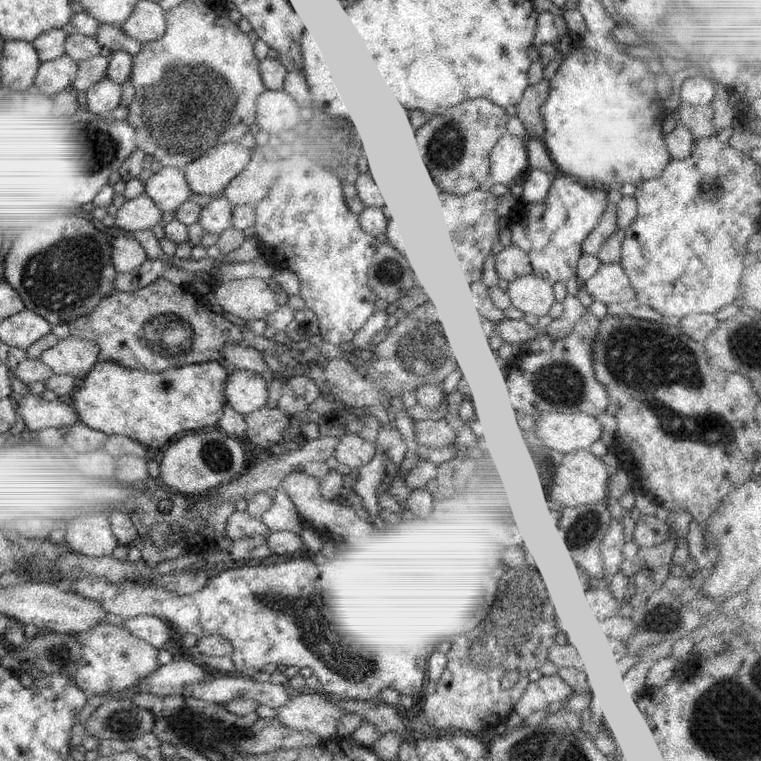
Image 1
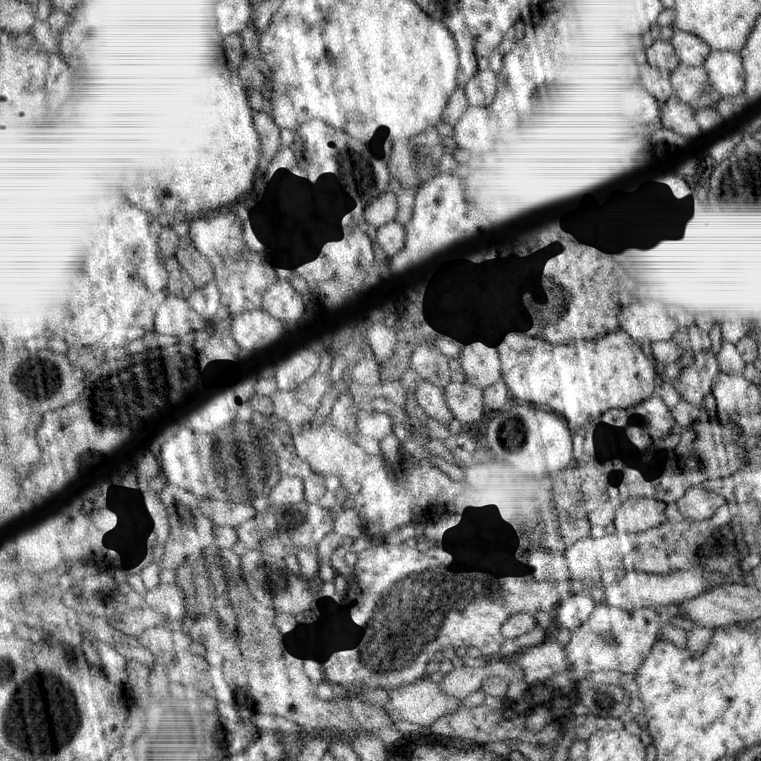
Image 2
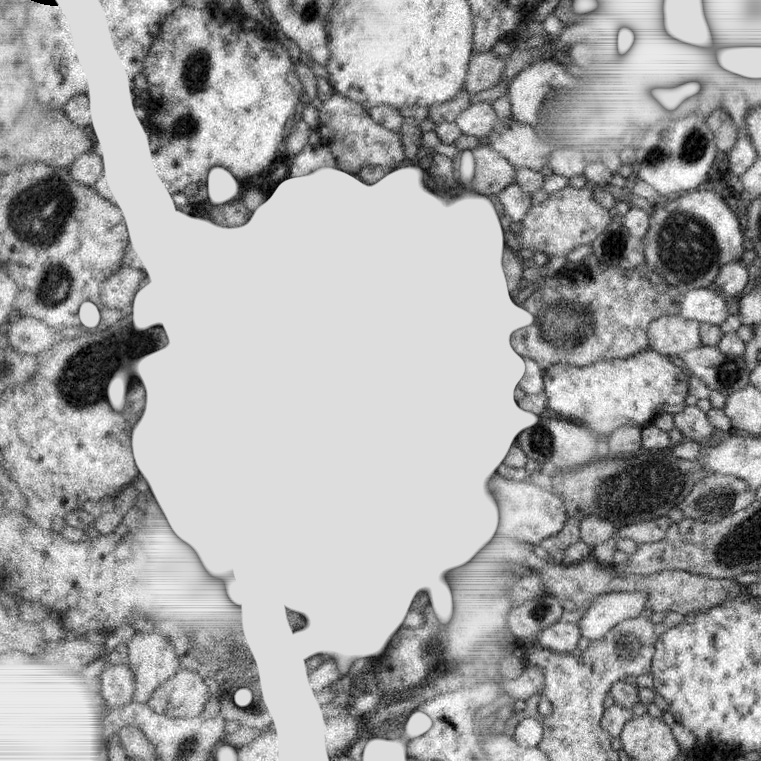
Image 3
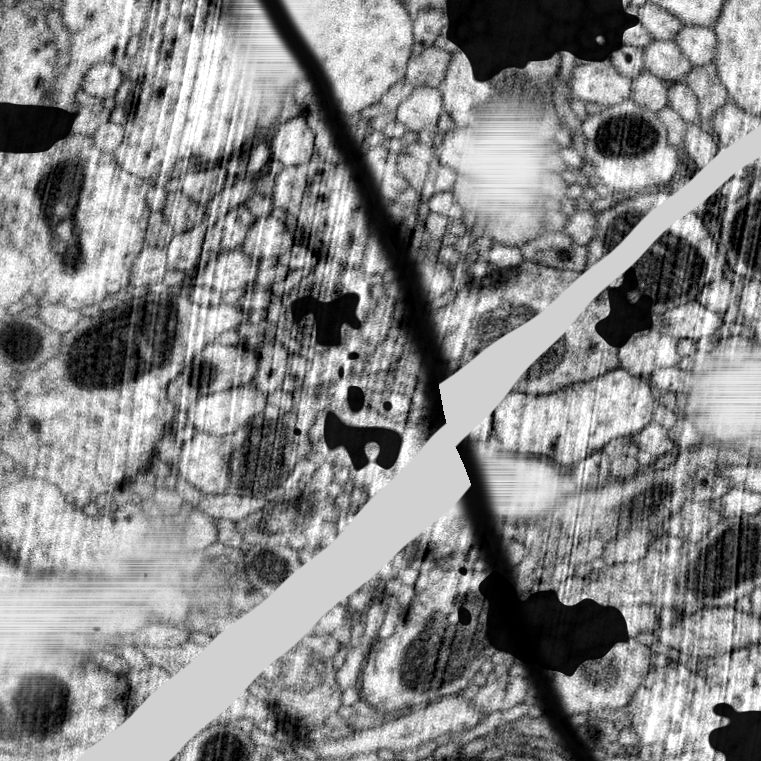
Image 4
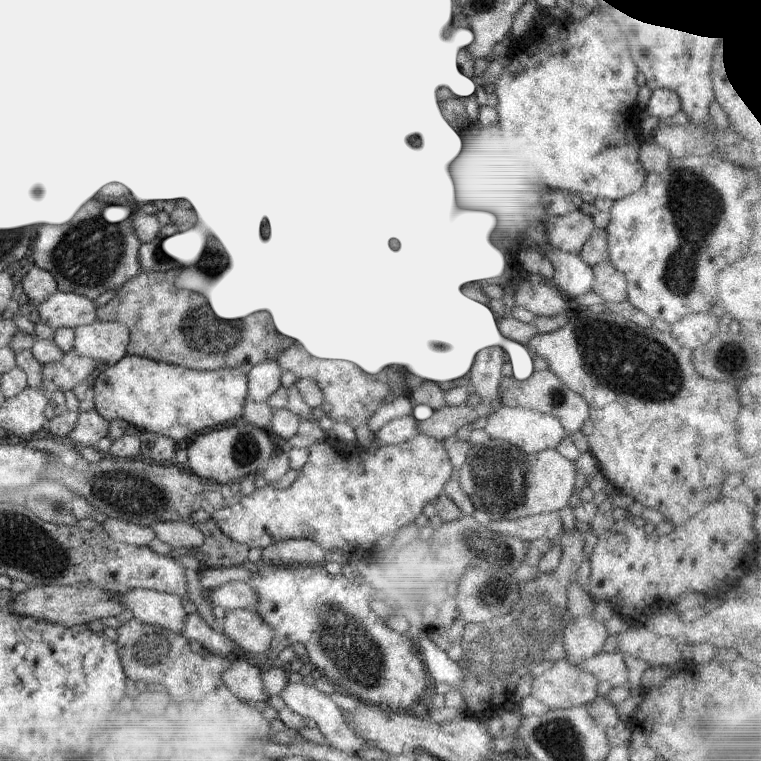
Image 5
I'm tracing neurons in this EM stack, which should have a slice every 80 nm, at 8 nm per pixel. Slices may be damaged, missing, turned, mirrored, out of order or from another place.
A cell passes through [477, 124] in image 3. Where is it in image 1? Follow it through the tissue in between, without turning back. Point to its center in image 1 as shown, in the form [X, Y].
[274, 112]

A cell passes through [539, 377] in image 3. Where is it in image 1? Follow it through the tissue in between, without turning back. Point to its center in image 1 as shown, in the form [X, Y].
[245, 391]

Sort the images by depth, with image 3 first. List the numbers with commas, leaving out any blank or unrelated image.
3, 5, 4, 2, 1

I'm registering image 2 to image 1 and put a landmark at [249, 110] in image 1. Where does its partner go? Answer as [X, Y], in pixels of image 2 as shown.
[504, 123]

